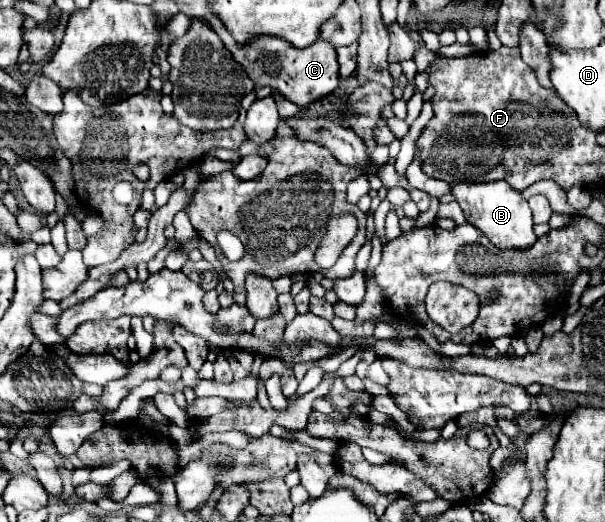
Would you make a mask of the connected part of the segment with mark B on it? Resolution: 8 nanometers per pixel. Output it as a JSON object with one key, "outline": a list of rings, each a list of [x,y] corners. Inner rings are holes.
{"outline":[[[488,182],[488,184],[452,184],[452,194],[456,202],[462,206],[466,214],[466,222],[476,226],[496,248],[500,250],[520,250],[530,248],[536,242],[536,234],[532,230],[532,212],[528,202],[520,192],[514,192],[508,182]]]}

